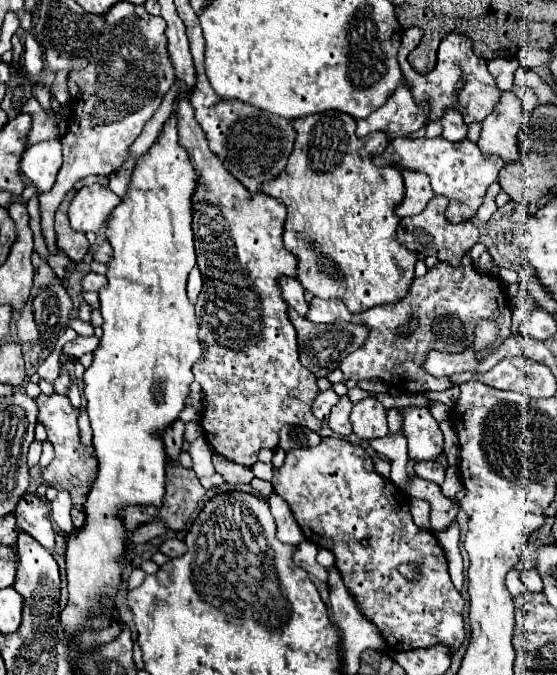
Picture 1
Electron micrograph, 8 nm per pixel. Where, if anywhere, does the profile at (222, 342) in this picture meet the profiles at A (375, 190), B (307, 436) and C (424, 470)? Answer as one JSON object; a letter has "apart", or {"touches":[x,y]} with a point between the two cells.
{"A":{"touches":[283,228]},"B":{"touches":[294,424]},"C":"apart"}

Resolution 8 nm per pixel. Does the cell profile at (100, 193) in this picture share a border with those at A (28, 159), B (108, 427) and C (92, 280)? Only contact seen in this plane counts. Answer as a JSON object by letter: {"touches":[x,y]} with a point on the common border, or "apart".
{"A":"apart","B":{"touches":[112,211]},"C":"apart"}

